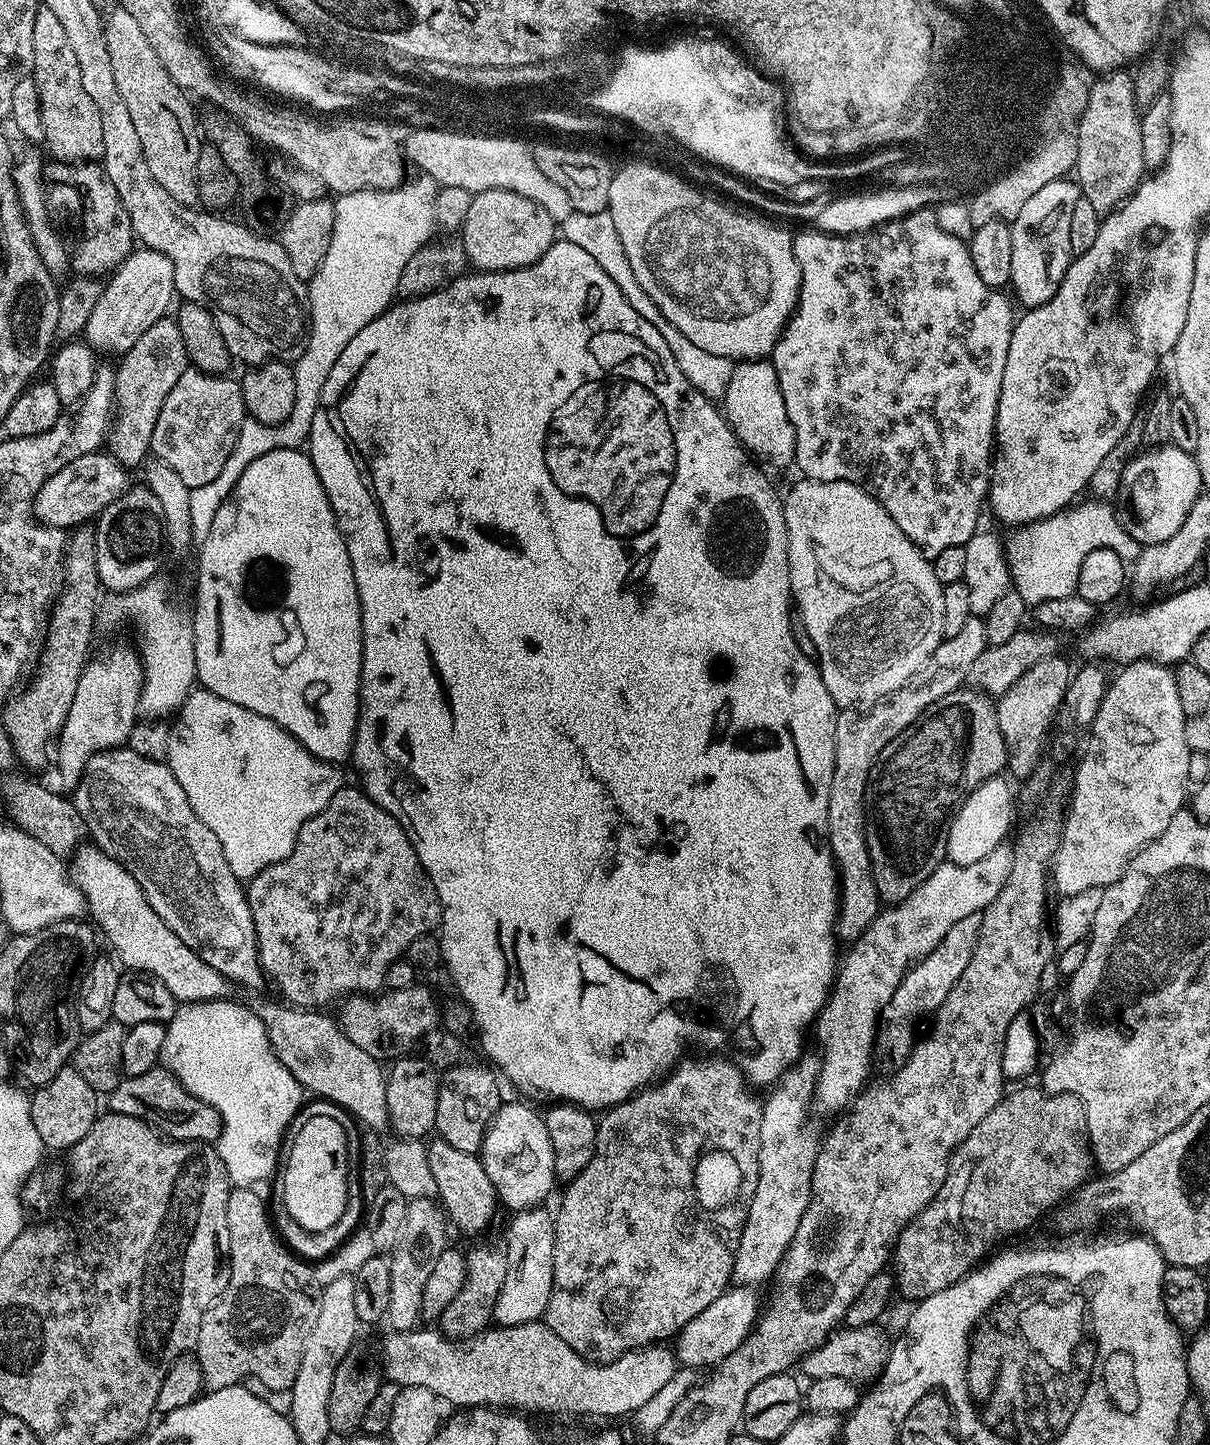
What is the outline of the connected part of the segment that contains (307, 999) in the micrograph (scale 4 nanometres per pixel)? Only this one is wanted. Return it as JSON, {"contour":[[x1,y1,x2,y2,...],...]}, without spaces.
{"contour":[[342,786,330,802,314,818,310,818,298,830,298,838,294,842,294,850,282,858,282,862,274,862,266,866,257,876,247,881,246,891,250,914,254,918,256,931,256,945,260,955,260,966,265,977,276,983,276,988,281,992,283,999,289,1005,297,1008,310,1008,313,1010,327,1009,327,1004,335,1005,341,998,353,994,376,994,385,987,388,971,394,961,401,959,407,953,410,942,419,936,435,933,440,926,440,899,434,890,434,882,426,874,406,830,382,806,378,806,359,787]]}

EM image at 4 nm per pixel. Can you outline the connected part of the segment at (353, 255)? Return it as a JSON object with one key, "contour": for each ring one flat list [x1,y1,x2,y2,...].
{"contour":[[423,174,417,177,392,189,364,189,335,197,336,217,330,250,326,250,322,266,318,266,312,279,307,281,310,327,306,350,295,360,292,369,296,387,294,410,281,424,263,424,245,418,226,464,236,464,236,468,246,470,254,458,270,454,270,450,303,449,307,445,314,410,318,410,318,398,322,398,322,386,326,386,334,362,338,362,350,338,354,338,362,326,370,326,370,322,397,299,396,287,406,262,433,239,432,228,437,227,434,201,438,185]]}

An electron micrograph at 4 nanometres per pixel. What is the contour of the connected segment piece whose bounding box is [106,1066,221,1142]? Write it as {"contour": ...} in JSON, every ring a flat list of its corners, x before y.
{"contour":[[164,1066,146,1070,146,1074,124,1076,120,1085,107,1093,106,1100,111,1111,145,1120,169,1140,215,1142,220,1136,220,1115,209,1104,191,1096]]}

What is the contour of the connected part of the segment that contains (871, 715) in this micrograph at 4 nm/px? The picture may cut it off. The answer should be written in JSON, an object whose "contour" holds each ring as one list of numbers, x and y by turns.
{"contour":[[972,615,966,622,966,626,962,626,961,632,953,636,945,636,941,640,940,645,934,650,934,654,924,663,924,667,915,676,908,679,901,688,894,690,870,708,863,710,845,708,836,713,834,778,830,782,830,798,828,799,828,845,832,851,832,861,836,863,840,885,840,907,836,914,836,935,841,941,853,942,859,939,860,935,870,926,870,922,874,922,876,915,882,911,880,891,872,877,870,850,866,846,868,826,864,806,864,795,868,793,868,779,873,766,878,762,878,754,882,754,882,750,886,750,886,746,890,742,894,742,894,738,898,738,898,734,902,734,902,730,906,730,906,726,913,724,926,709,934,706,934,702,946,698,946,694,965,687,970,674,970,666,974,666,978,654,982,654,982,650,988,645,984,620]]}

